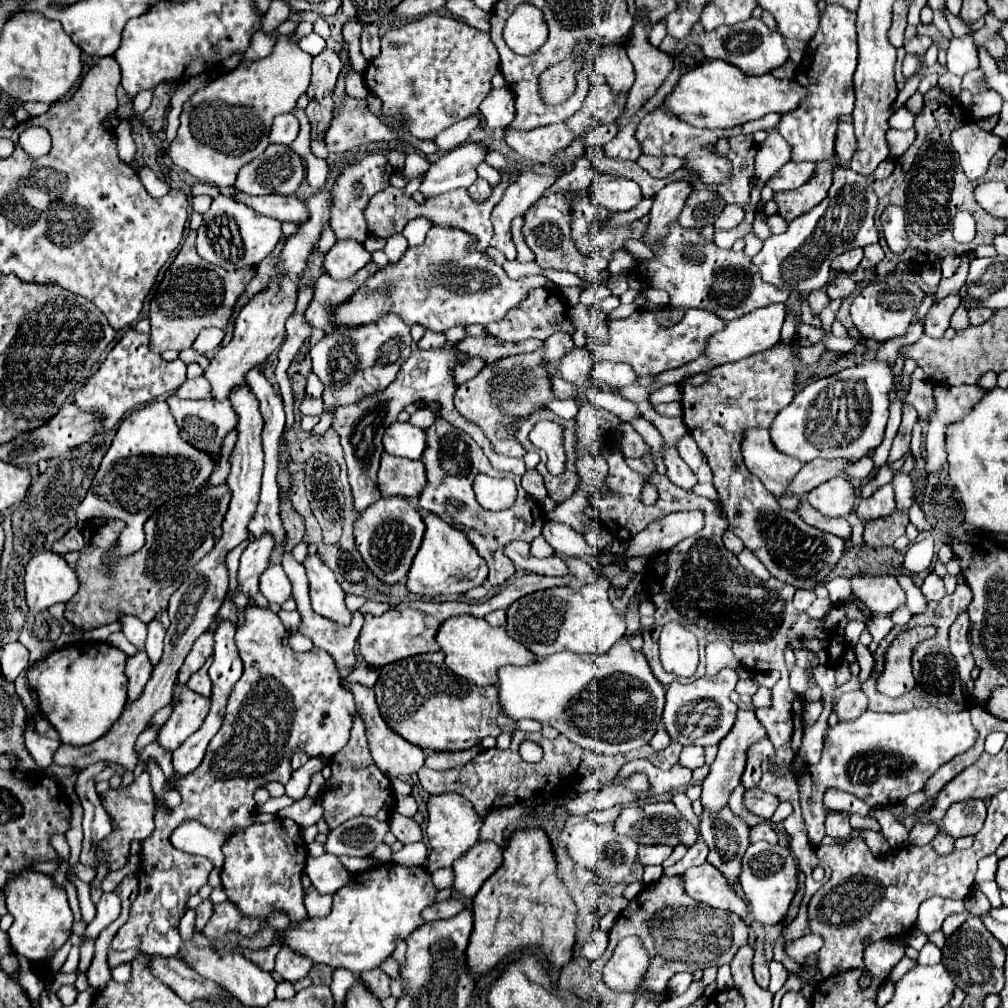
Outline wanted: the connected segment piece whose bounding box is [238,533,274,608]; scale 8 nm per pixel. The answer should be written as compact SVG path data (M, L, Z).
M264 533L262 537L248 543L248 547L240 557L240 569L238 569L240 591L250 593L257 605L262 608L268 608L269 603L259 591L259 579L264 569L268 567L272 549L274 549L274 537L270 533Z

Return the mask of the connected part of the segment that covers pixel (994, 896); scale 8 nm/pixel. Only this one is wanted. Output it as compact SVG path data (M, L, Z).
M990 855L984 857L982 861L978 861L978 868L975 876L975 888L979 889L988 897L988 901L992 903L992 907L1000 907L1000 889L994 881L994 873L996 873L996 863L998 857Z

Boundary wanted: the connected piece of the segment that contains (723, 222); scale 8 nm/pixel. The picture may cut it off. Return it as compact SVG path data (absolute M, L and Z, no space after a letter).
M726 205L722 215L716 219L716 229L732 229L744 219L744 209L740 205Z

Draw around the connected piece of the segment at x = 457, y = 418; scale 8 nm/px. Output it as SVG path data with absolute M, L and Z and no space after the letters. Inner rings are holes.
M446 343L444 349L416 349L410 353L410 357L404 361L398 377L380 393L366 397L354 405L346 405L346 407L338 407L332 413L332 429L340 435L342 439L342 447L344 447L344 457L346 457L346 465L348 465L348 481L352 485L352 495L354 495L354 505L356 509L362 513L368 505L376 503L380 499L380 491L376 485L376 473L378 473L378 465L380 465L380 457L384 453L382 449L382 435L384 431L396 421L398 413L414 403L414 401L438 401L442 405L440 415L452 423L456 429L466 431L486 453L486 457L490 459L492 467L500 469L500 471L510 471L516 475L524 475L524 459L516 459L516 457L506 457L506 455L498 455L494 453L494 447L490 445L490 439L484 437L482 429L478 429L478 425L462 419L462 415L454 409L452 405L452 397L456 393L456 383L452 381L452 369L466 361L468 357L464 353L460 353L456 349L454 343Z

